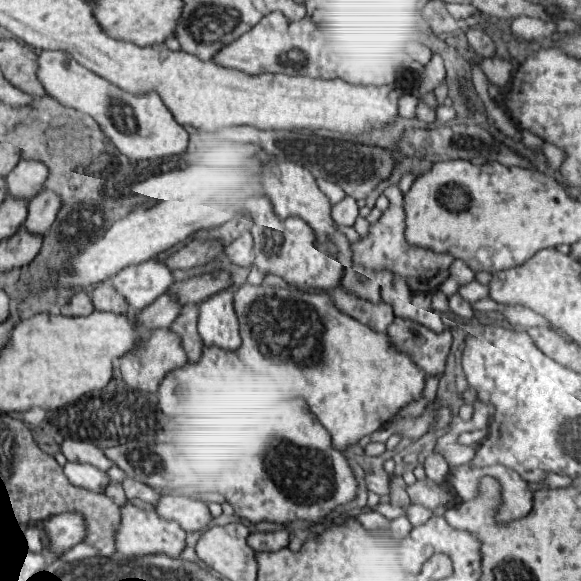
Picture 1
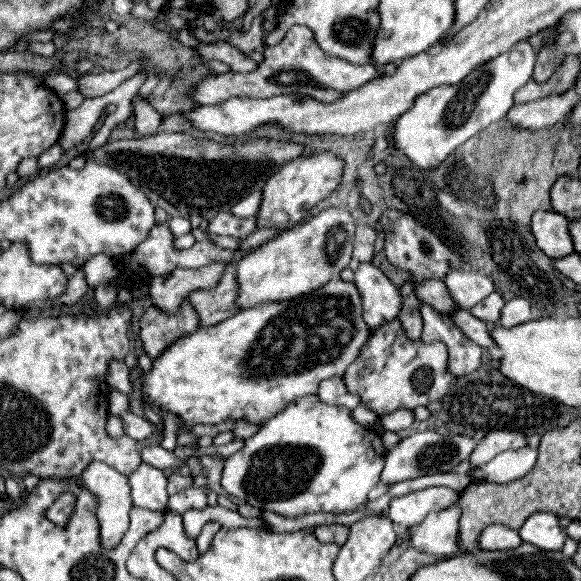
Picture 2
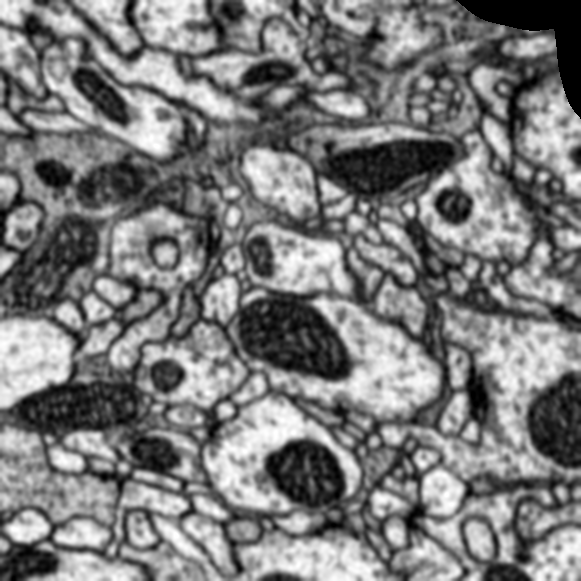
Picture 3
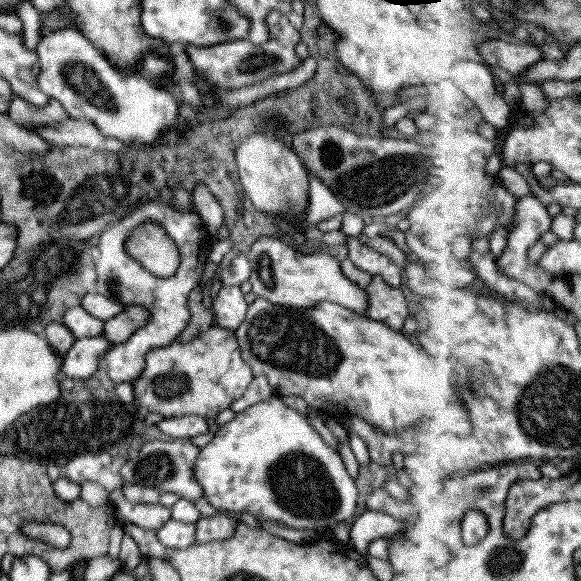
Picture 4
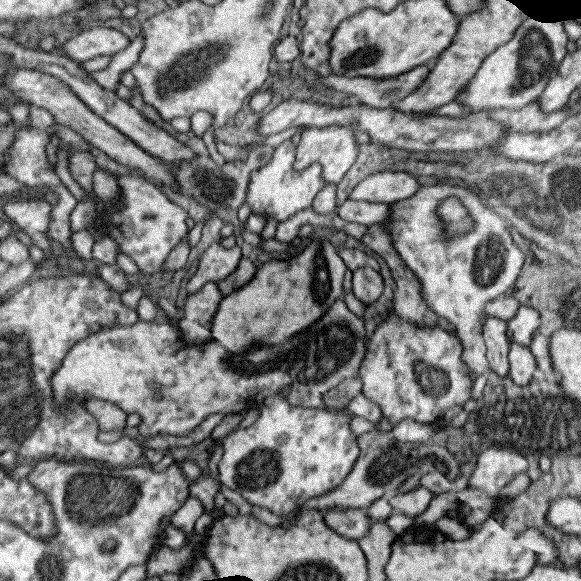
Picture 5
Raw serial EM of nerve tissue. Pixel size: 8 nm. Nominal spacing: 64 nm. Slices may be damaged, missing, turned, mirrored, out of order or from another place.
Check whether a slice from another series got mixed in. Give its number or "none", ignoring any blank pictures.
none

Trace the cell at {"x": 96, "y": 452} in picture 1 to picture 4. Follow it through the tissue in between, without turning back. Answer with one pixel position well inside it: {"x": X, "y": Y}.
{"x": 92, "y": 466}

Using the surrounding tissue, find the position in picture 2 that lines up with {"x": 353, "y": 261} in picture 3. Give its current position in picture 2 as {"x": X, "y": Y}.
{"x": 222, "y": 279}

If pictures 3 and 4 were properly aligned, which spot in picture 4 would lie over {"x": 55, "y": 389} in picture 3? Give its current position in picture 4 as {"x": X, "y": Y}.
{"x": 53, "y": 409}

